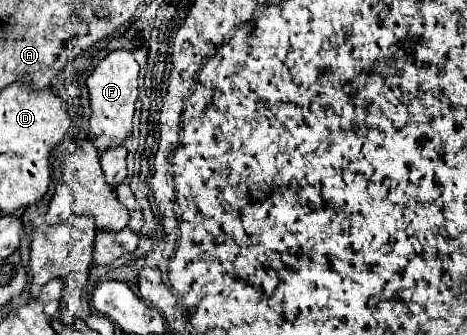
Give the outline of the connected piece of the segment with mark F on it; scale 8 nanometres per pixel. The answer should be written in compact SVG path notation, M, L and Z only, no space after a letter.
M114 50L102 58L96 68L86 78L86 88L90 96L90 140L104 152L104 148L120 146L132 132L134 102L138 96L138 62L130 50Z

